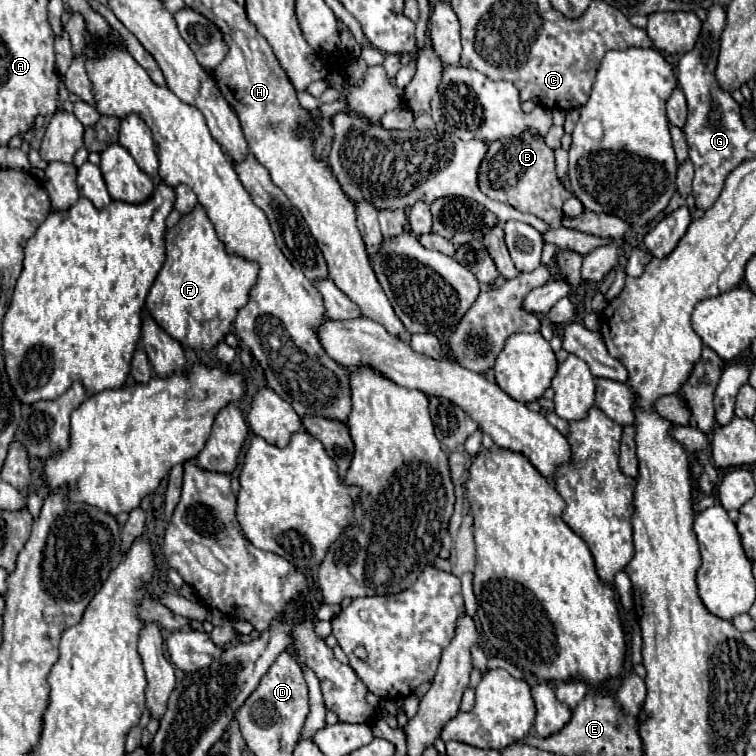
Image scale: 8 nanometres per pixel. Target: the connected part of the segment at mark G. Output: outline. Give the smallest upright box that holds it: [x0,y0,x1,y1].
[676,6,752,210]

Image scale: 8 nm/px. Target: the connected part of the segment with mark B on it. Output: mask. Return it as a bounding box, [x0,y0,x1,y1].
[478,132,572,228]

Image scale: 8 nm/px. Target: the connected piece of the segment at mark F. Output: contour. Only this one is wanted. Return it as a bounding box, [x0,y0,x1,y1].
[146,204,258,350]

